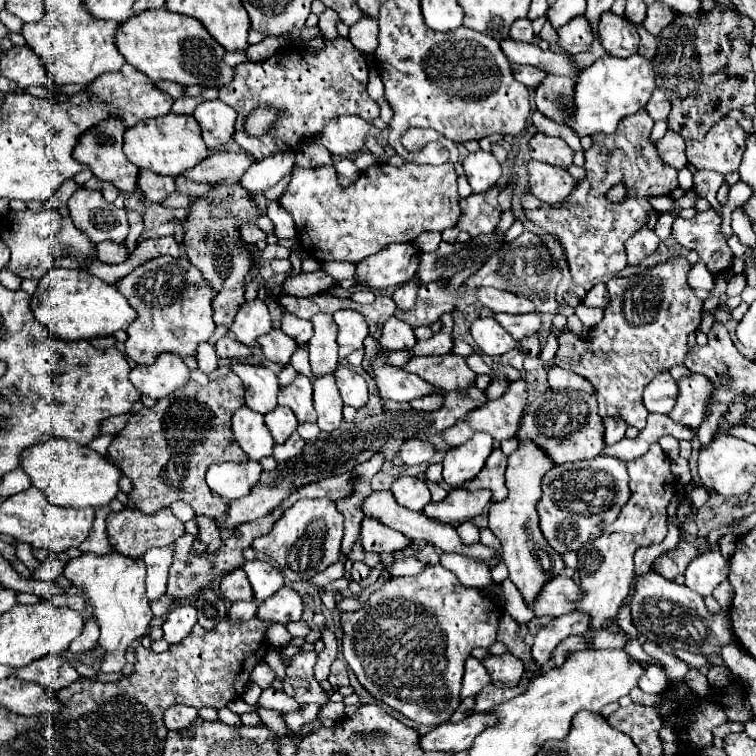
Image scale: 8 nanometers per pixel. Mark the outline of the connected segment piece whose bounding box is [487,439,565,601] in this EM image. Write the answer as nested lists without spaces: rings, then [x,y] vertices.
[[[519,439],[517,451],[513,451],[507,461],[505,483],[509,495],[505,501],[493,503],[489,507],[489,517],[487,517],[489,519],[487,527],[501,541],[503,561],[509,567],[509,579],[517,585],[525,601],[533,601],[541,591],[541,587],[551,577],[559,575],[565,569],[561,555],[545,541],[537,517],[537,501],[541,499],[541,479],[549,469],[553,469],[553,461],[549,461],[549,455],[535,441]]]

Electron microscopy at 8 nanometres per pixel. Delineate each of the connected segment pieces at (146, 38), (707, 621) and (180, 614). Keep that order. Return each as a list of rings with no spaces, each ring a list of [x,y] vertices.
[[[167,9],[143,11],[141,15],[129,17],[129,21],[121,25],[117,47],[129,65],[153,81],[167,79],[179,85],[223,87],[233,79],[233,67],[223,63],[225,49],[209,35],[205,25],[193,17]]]
[[[655,571],[637,577],[635,593],[631,599],[631,617],[639,635],[657,645],[669,645],[671,649],[717,655],[717,649],[733,641],[731,619],[725,611],[711,615],[699,593],[693,593],[685,585],[677,585],[675,581],[669,581]]]
[[[177,605],[171,609],[171,613],[167,615],[165,623],[163,623],[163,631],[165,631],[165,641],[167,643],[181,643],[193,629],[193,625],[197,623],[197,609],[193,605]]]

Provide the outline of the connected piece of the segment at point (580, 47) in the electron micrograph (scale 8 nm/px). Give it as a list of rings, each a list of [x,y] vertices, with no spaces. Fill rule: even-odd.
[[[575,17],[573,21],[569,21],[561,29],[557,29],[557,35],[559,35],[559,45],[569,55],[589,51],[591,41],[593,41],[593,33],[591,33],[591,27],[585,17]]]

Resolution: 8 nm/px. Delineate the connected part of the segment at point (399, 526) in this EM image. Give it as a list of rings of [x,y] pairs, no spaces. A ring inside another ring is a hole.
[[[373,491],[371,495],[367,495],[361,501],[361,511],[363,511],[365,517],[373,517],[375,521],[381,521],[383,525],[387,525],[387,527],[403,533],[409,539],[425,541],[425,543],[429,543],[429,545],[433,545],[433,547],[437,547],[437,549],[441,549],[445,553],[459,553],[459,555],[465,555],[469,559],[481,561],[485,565],[489,565],[489,567],[493,567],[495,561],[497,561],[497,551],[495,549],[491,549],[491,547],[487,547],[483,543],[471,543],[471,545],[463,543],[461,537],[459,537],[459,533],[457,533],[457,529],[453,525],[427,519],[423,513],[417,513],[417,511],[411,511],[411,509],[405,509],[405,507],[397,505],[397,501],[393,499],[391,491]]]

